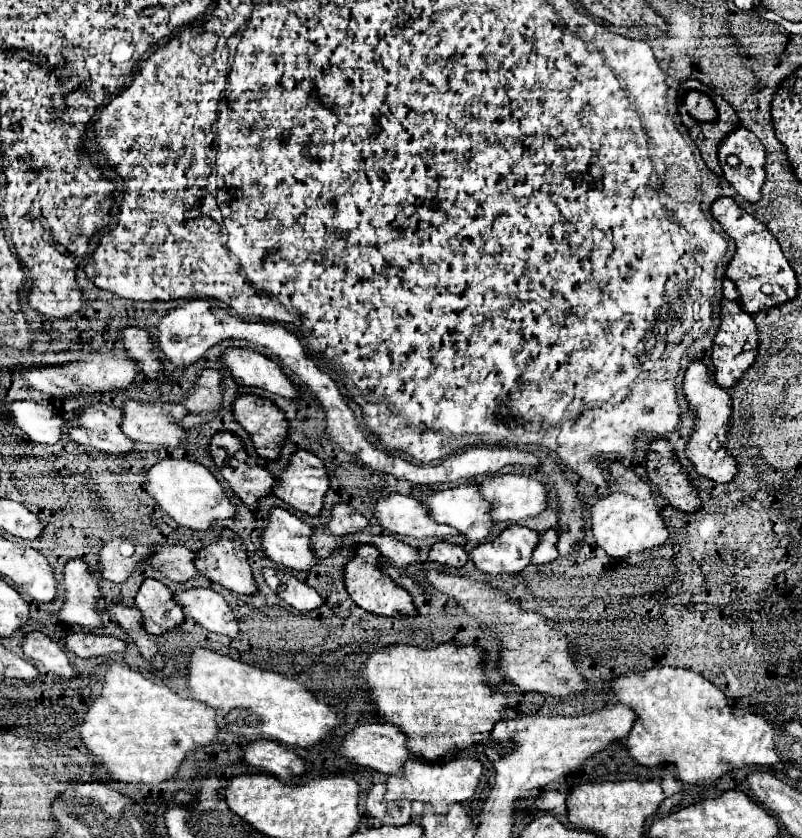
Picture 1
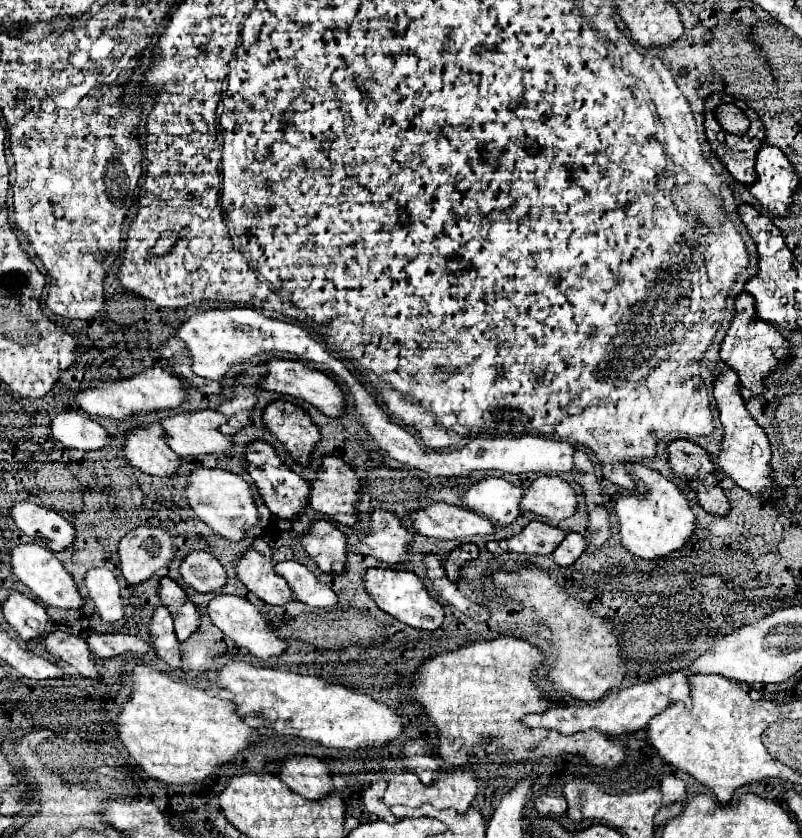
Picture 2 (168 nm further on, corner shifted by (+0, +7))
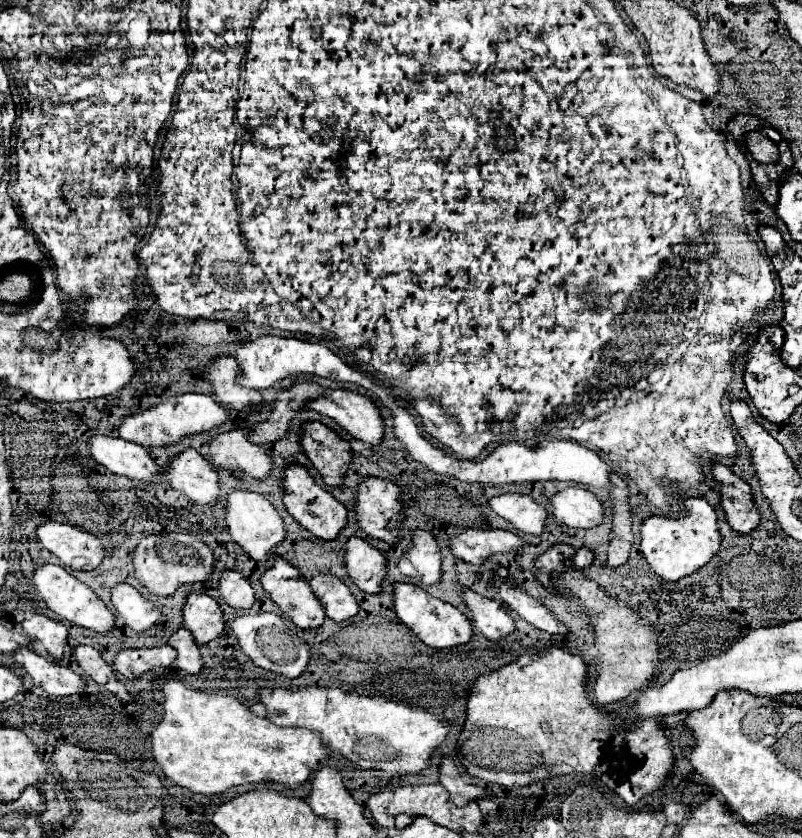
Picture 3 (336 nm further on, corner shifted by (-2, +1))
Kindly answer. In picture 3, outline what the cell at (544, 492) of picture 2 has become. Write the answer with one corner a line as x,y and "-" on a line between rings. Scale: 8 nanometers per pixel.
567,486
551,498
551,514
569,528
593,528
603,518
599,498
579,486

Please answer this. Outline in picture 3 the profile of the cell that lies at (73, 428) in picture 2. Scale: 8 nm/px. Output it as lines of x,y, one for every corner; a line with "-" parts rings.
91,436
87,448
93,460
115,474
123,474
141,482
157,482
159,466
139,444
111,436

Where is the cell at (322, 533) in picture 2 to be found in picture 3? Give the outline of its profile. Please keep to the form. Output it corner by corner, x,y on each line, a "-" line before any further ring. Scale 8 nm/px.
351,536
345,544
343,562
347,576
353,584
357,584
359,590
367,594
379,592
379,584
385,576
385,558
381,550
367,544
359,536

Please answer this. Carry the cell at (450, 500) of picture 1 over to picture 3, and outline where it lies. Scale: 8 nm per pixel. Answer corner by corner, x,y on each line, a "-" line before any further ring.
499,494
489,500
489,508
527,534
541,534
547,512
525,494

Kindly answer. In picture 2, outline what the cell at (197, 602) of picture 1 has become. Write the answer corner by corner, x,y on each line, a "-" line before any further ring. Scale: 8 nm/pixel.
217,594
217,596
209,602
207,612
209,612
213,624
215,624
223,634
227,634
235,644
239,644
241,648
249,650
253,656
257,656
257,658
261,658
261,660
267,660
267,658
277,656
277,654
283,654
283,652
287,652
287,648
289,648
287,640
275,634
275,628
269,624
269,620
267,620
267,618
261,614
261,610
255,608
247,598
229,596
229,594

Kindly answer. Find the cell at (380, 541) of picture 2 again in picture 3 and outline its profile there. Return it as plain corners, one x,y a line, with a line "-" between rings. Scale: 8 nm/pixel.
415,530
411,536
411,548
397,560
401,574
425,586
439,582
441,578
441,554
431,532

